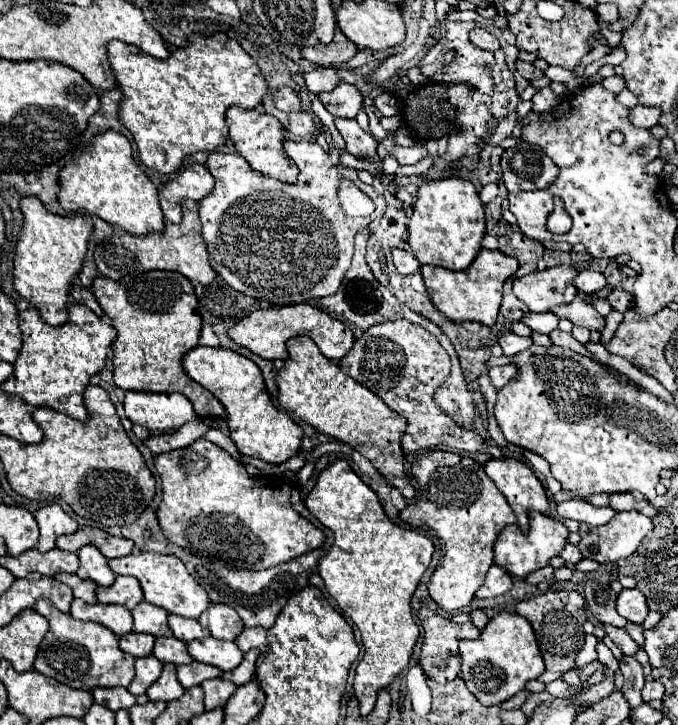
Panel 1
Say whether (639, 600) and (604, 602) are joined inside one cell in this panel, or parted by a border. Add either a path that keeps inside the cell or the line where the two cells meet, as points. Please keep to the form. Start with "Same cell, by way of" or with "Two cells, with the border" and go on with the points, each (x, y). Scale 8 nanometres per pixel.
Two cells, with the border (618, 595), (615, 610), (618, 611), (618, 613), (622, 617), (624, 617), (624, 619), (627, 619), (629, 622)

